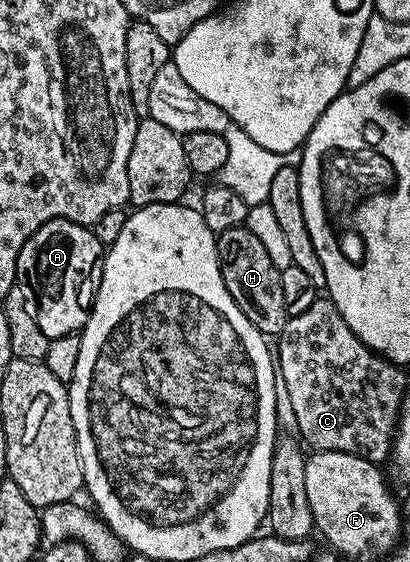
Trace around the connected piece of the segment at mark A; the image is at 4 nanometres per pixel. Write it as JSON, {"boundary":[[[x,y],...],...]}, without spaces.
{"boundary":[[[56,217],[43,223],[43,227],[39,227],[35,231],[35,235],[31,235],[31,239],[27,239],[27,243],[23,243],[23,251],[19,251],[17,256],[17,271],[23,278],[24,284],[29,285],[31,291],[35,291],[39,327],[43,331],[43,335],[52,339],[68,333],[77,333],[85,328],[89,311],[93,307],[95,278],[98,276],[102,264],[103,246],[94,235],[92,228],[62,217]]]}

